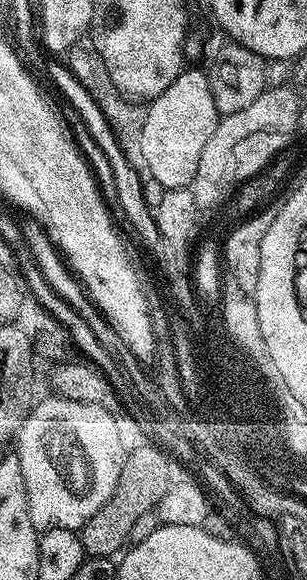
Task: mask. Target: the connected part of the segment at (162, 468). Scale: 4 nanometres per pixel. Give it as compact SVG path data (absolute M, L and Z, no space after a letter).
M142 442L139 448L131 447L124 458L124 466L120 466L120 479L116 482L116 490L112 490L112 498L88 518L88 522L80 529L82 545L90 558L110 558L123 545L127 545L132 526L143 514L157 509L158 503L172 483L170 469L172 463L169 455L158 448L153 448L150 442Z

